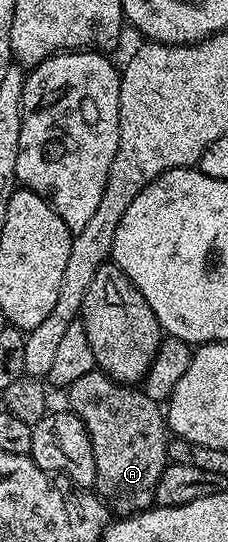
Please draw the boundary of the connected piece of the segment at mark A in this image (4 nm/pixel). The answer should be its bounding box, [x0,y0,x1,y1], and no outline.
[68,369,168,517]

